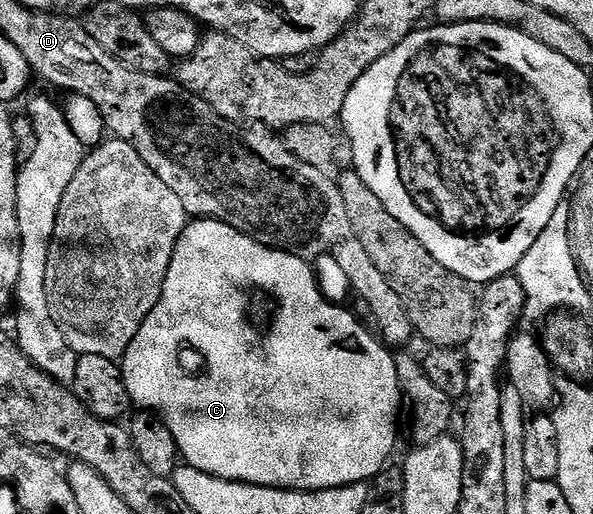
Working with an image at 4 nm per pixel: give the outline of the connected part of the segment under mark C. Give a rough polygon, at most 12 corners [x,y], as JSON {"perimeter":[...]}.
{"perimeter":[[178,238],[122,357],[187,467],[371,481],[396,356],[309,261]]}

